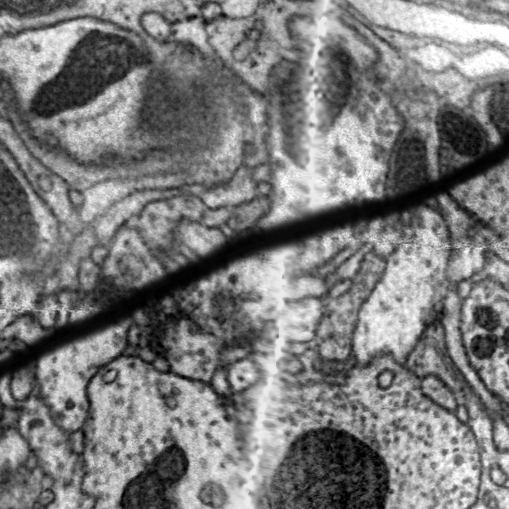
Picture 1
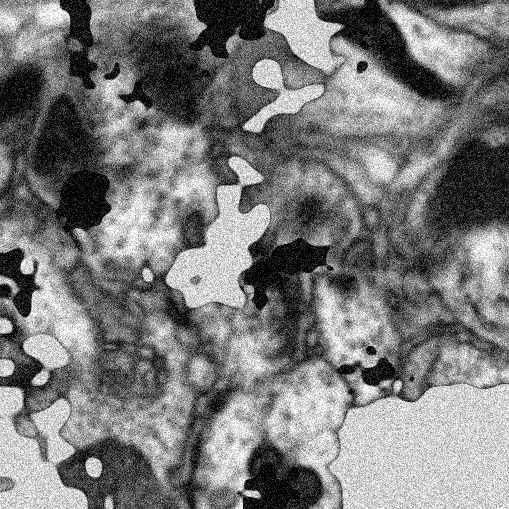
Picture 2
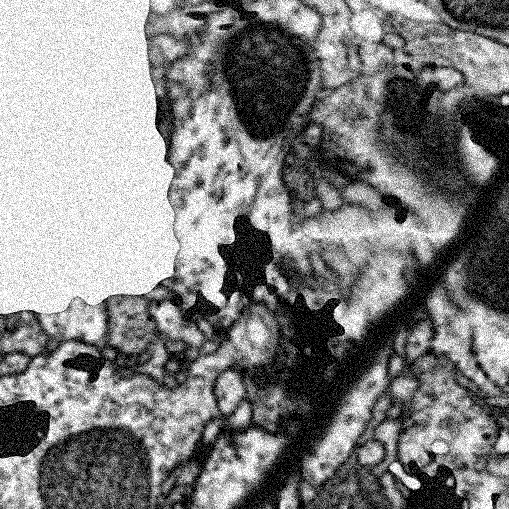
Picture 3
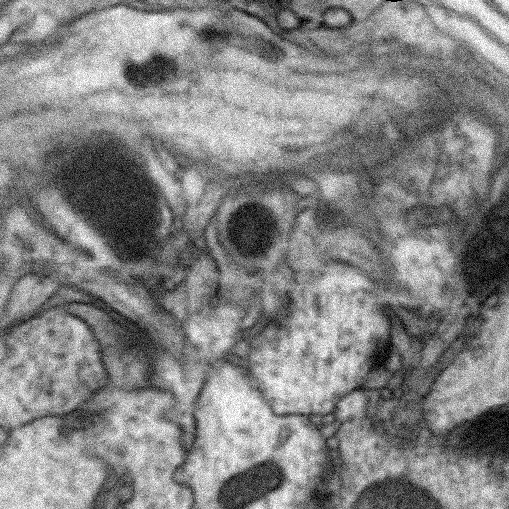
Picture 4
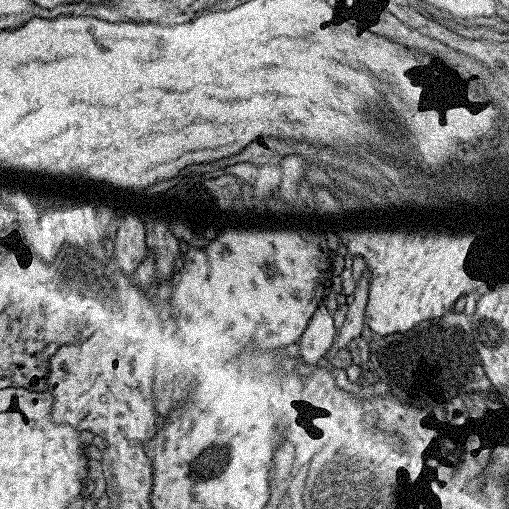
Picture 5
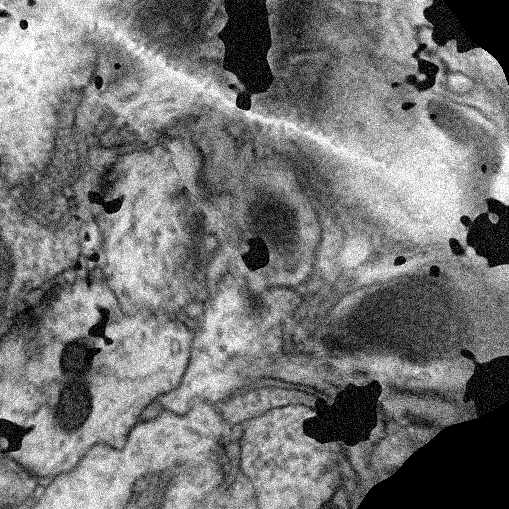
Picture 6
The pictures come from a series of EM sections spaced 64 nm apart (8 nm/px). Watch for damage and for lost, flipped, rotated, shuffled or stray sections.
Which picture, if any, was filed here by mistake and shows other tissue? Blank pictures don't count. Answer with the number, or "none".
none

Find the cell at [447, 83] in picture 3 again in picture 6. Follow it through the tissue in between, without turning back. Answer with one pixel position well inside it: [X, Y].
[460, 83]

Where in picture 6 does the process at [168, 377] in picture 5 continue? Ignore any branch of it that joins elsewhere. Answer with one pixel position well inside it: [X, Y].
[227, 352]

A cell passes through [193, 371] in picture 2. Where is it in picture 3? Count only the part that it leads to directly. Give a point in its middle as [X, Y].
[230, 385]

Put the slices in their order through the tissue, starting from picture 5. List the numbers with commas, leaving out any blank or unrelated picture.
5, 4, 6, 2, 1, 3

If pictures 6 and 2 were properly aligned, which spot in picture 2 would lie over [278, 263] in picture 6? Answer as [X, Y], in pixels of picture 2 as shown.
[335, 234]

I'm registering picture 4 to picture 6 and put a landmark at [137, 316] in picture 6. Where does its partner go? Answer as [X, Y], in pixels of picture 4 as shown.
[270, 403]

